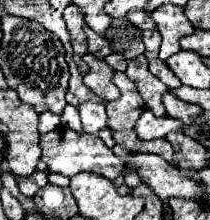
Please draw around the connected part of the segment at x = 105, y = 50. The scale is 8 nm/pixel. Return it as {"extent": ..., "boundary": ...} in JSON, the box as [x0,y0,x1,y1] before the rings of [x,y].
{"extent":[84,25,112,59],"boundary":[[[84,25],[84,33],[86,33],[86,43],[88,43],[88,53],[92,53],[98,59],[104,59],[106,55],[112,53],[108,41],[102,35],[98,35],[96,31],[92,31],[88,25]]]}

